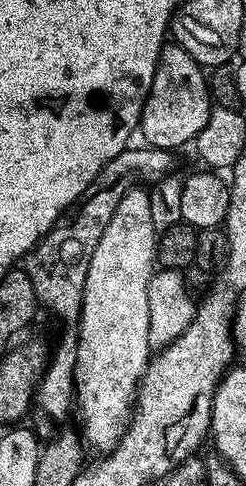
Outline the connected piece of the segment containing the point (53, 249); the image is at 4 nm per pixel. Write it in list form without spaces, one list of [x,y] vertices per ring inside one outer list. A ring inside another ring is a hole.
[[[128,147],[123,149],[112,161],[105,163],[103,170],[95,176],[93,183],[89,183],[89,187],[79,196],[79,200],[59,218],[55,226],[31,248],[30,253],[21,262],[21,268],[29,275],[29,283],[33,283],[33,291],[38,304],[42,308],[44,305],[67,328],[60,331],[59,342],[56,343],[55,349],[53,345],[53,348],[50,350],[47,366],[44,367],[43,373],[39,377],[39,384],[35,386],[33,409],[34,412],[39,412],[43,417],[39,417],[33,422],[33,428],[36,437],[40,439],[54,437],[57,432],[55,421],[63,421],[70,413],[71,416],[73,413],[73,406],[75,405],[77,343],[79,342],[79,334],[75,328],[78,326],[79,316],[83,310],[83,292],[85,291],[85,275],[89,271],[89,259],[93,259],[93,251],[97,251],[97,243],[101,243],[101,235],[105,235],[105,227],[109,227],[109,219],[113,219],[113,211],[117,211],[117,203],[121,203],[121,199],[126,195],[127,191],[134,188],[135,181],[133,181],[132,175],[136,167],[143,169],[143,177],[147,180],[147,183],[157,182],[172,172],[172,150],[142,148],[134,149],[134,147]]]

